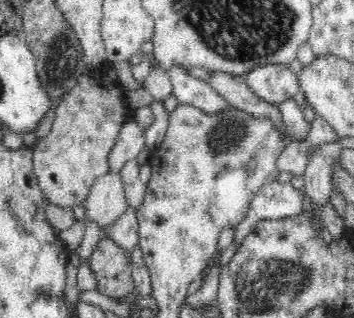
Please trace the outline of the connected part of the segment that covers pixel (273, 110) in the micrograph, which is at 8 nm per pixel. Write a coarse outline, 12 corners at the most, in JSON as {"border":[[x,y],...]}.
{"border":[[212,71],[207,82],[228,104],[268,117],[287,143],[279,107],[256,96],[245,75]]}

